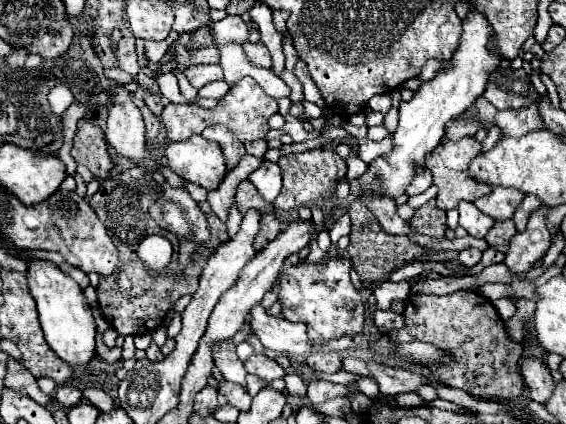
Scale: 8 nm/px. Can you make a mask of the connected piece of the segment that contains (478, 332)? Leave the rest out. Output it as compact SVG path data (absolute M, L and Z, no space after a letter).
M460 290L448 296L414 294L406 300L404 318L406 328L394 330L390 334L392 342L422 340L440 346L442 350L452 350L452 354L460 354L460 362L456 362L456 366L432 370L434 378L442 384L460 388L480 400L516 400L520 396L524 388L520 376L522 344L514 342L506 334L504 320L498 316L492 302L482 294L470 290Z

